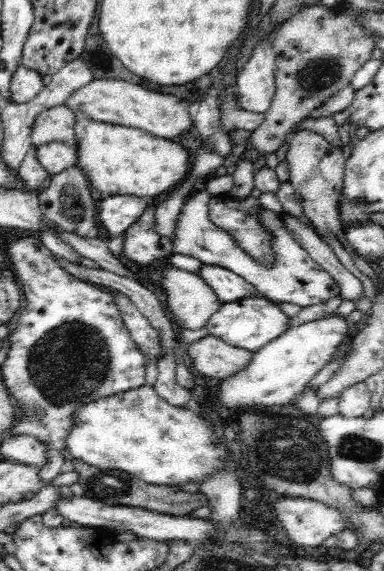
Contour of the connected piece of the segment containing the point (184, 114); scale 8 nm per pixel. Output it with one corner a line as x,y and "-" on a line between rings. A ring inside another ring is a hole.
94,79
88,84
80,86
78,90
72,90
72,94
68,94
62,104
66,105
74,114
80,111
96,122
140,129
171,141
184,139
183,132
192,126
188,106
186,104
182,106
182,102
178,102
178,98
156,94
156,92
150,92
142,86
136,86
136,84
130,84
124,80

